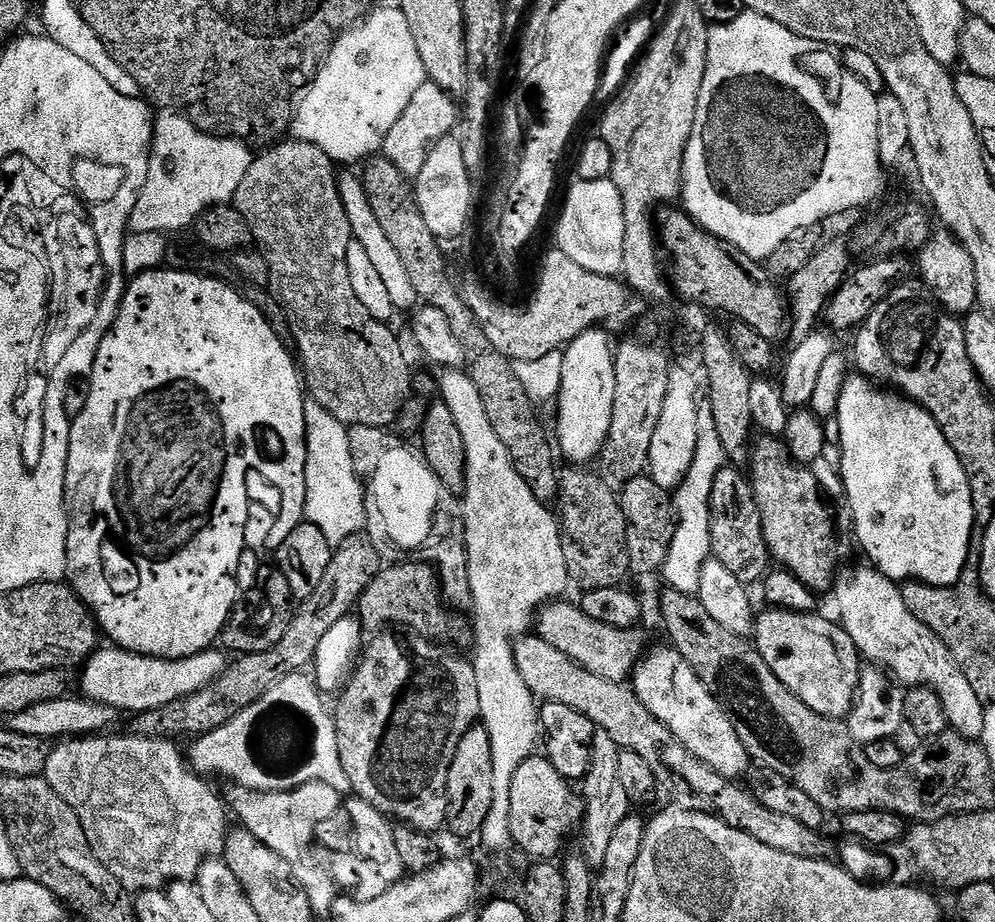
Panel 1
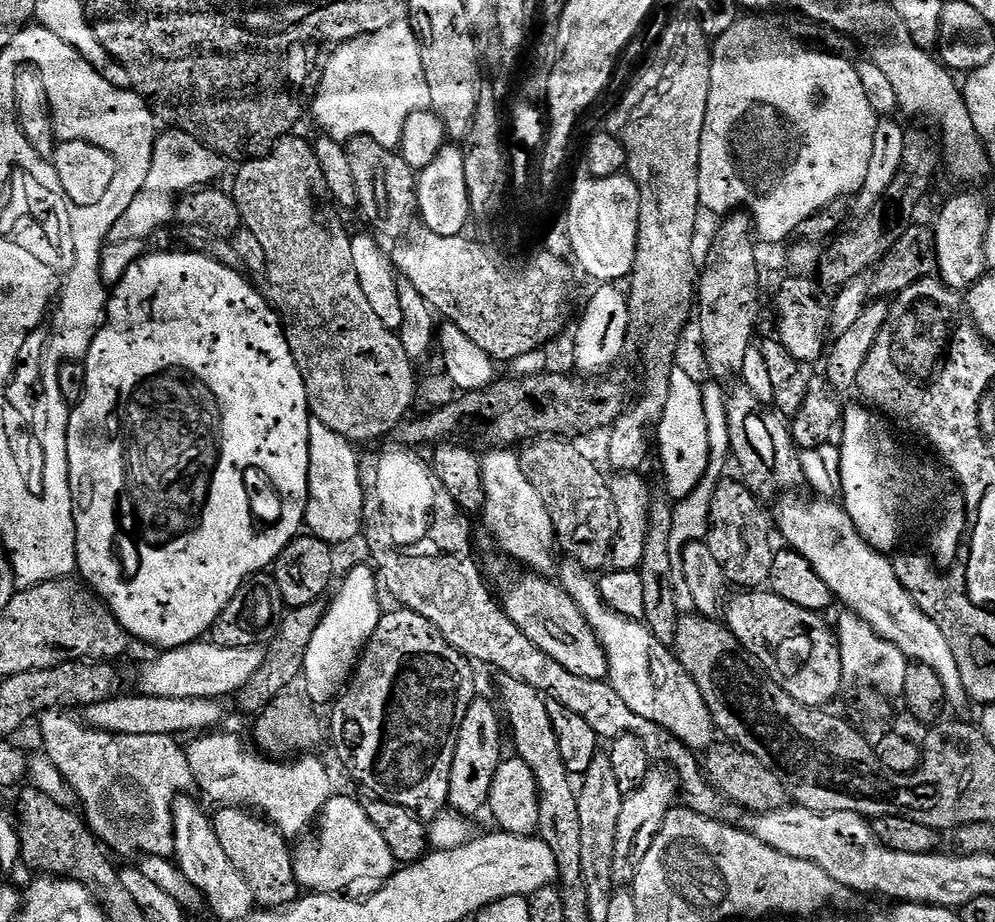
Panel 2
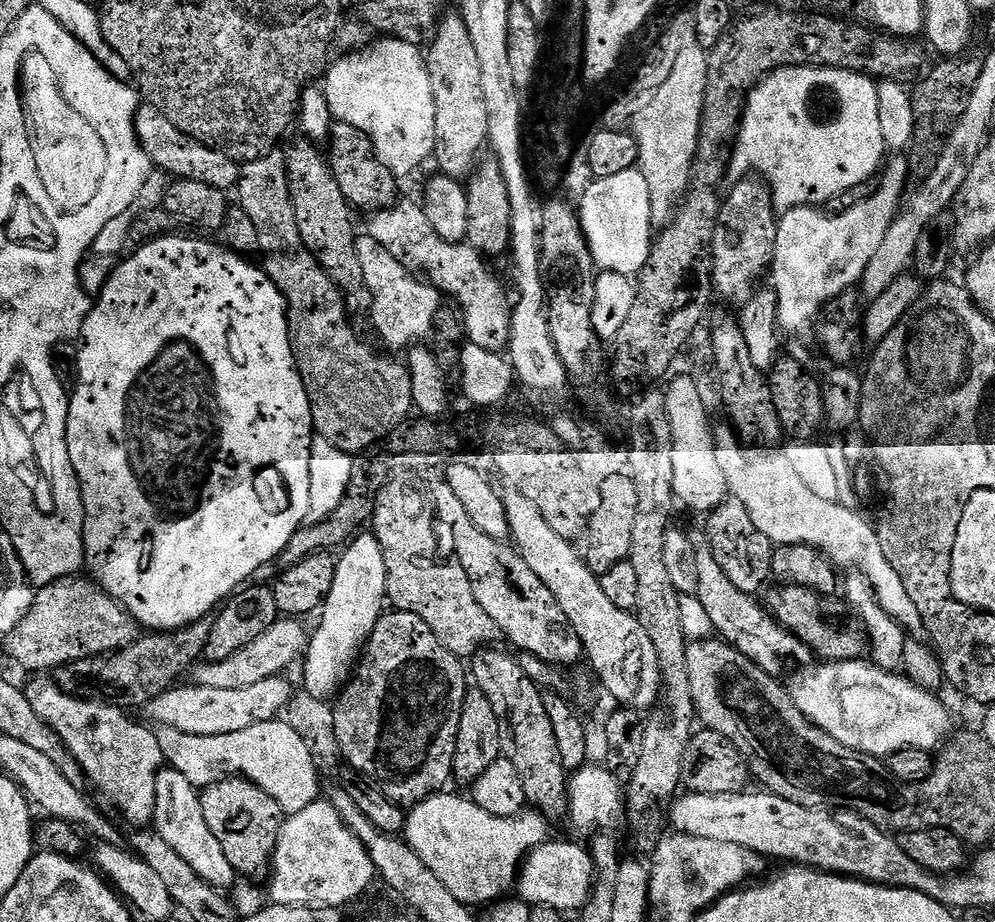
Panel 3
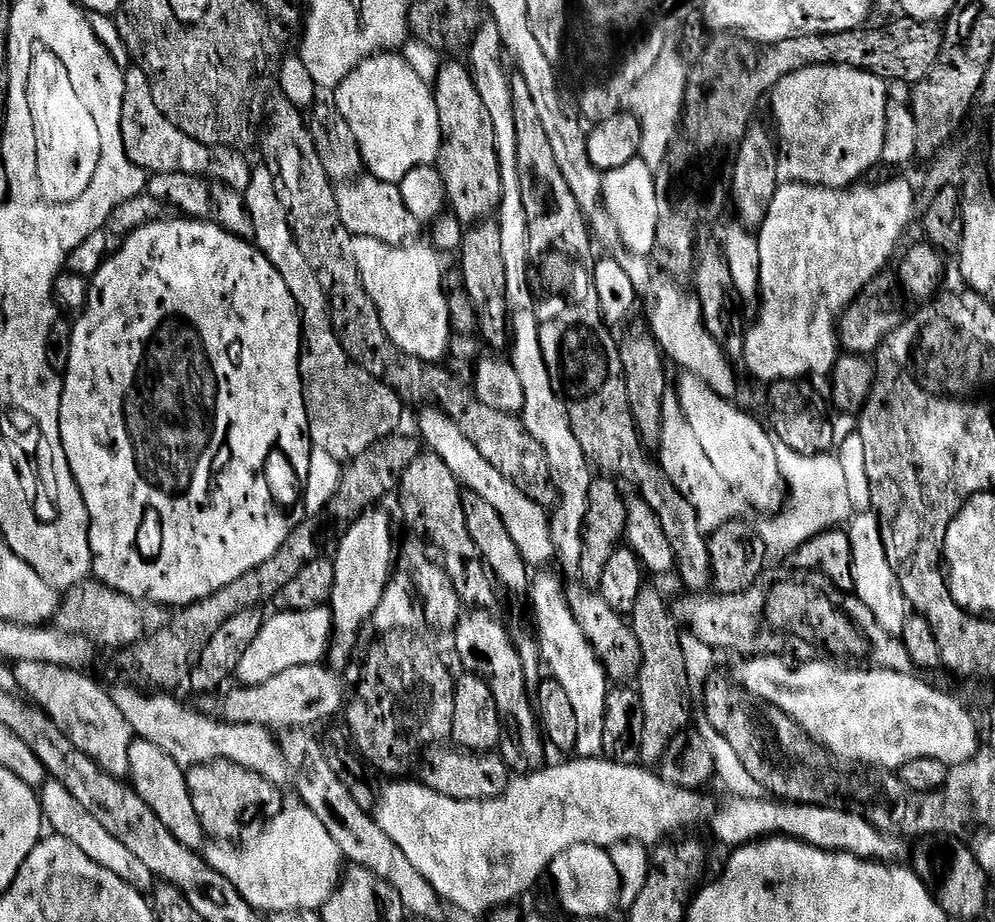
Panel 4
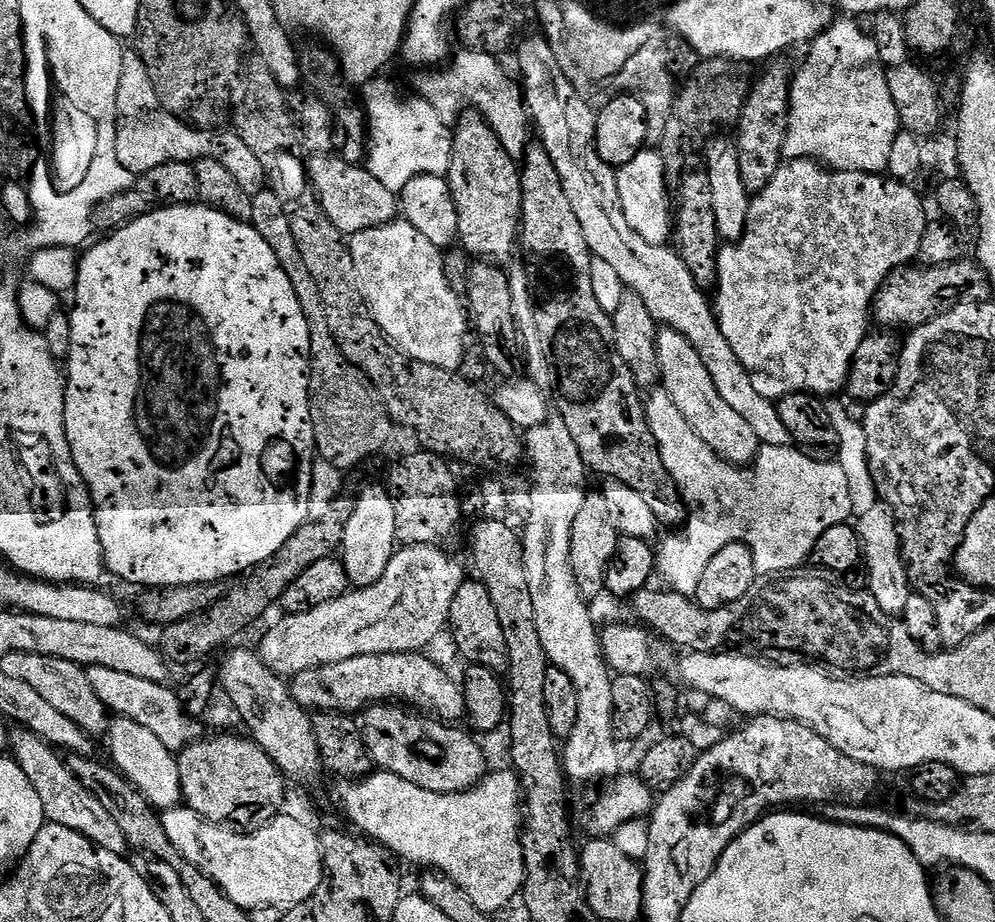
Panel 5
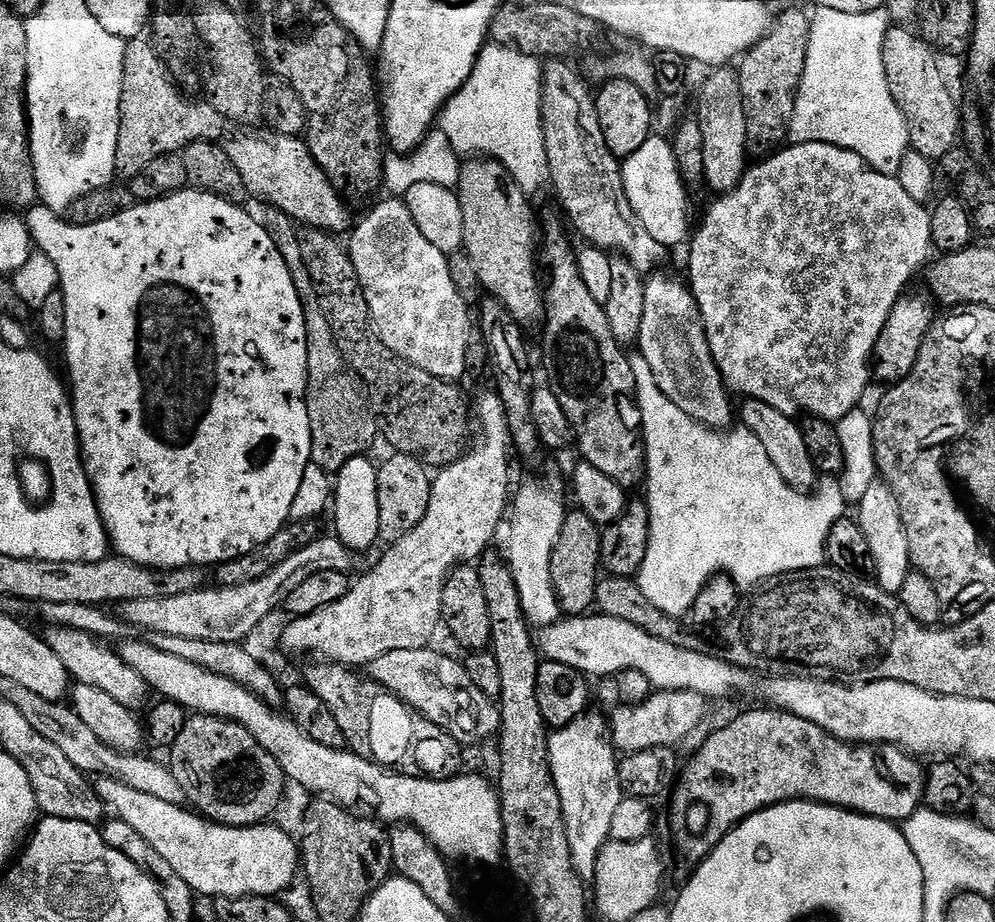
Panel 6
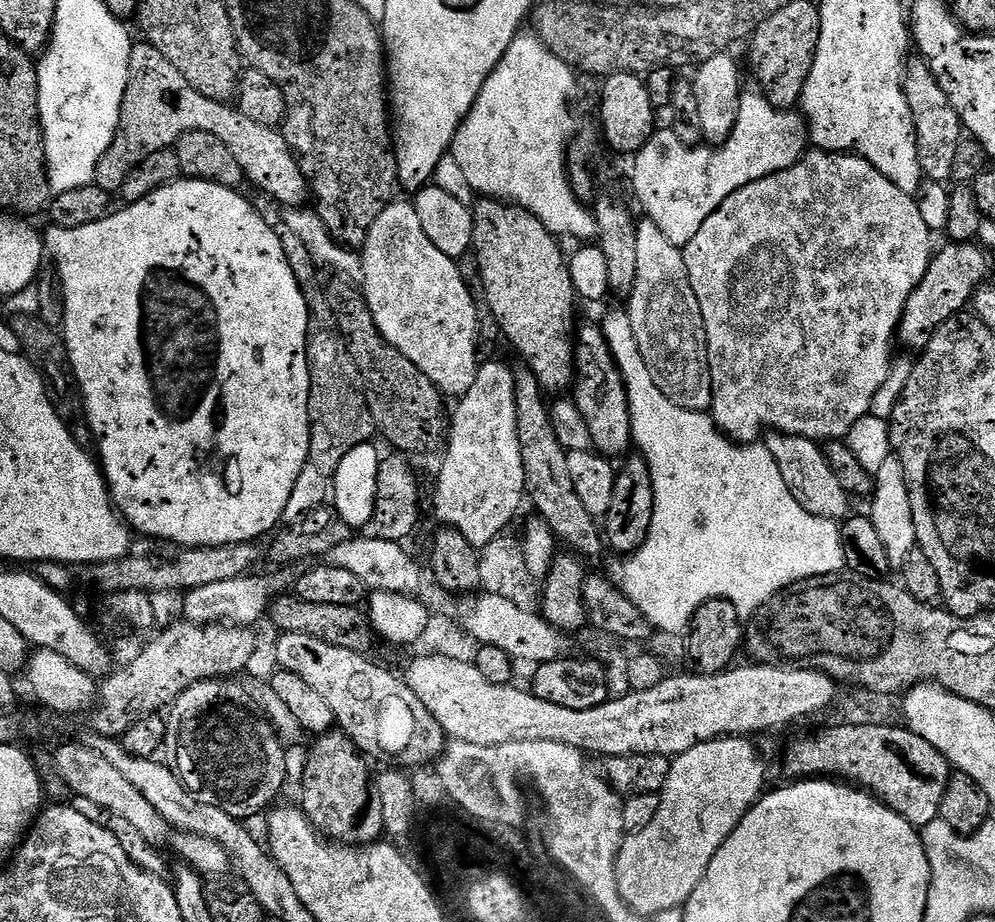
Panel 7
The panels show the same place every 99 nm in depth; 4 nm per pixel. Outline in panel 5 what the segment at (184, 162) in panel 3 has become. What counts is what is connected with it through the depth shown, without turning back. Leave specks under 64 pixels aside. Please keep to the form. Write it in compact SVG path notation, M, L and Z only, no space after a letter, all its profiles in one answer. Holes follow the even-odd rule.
M135 50L125 51L122 58L122 78L118 78L118 102L116 103L116 149L118 162L133 174L154 170L166 162L186 162L195 165L198 160L222 162L235 180L241 184L246 194L256 196L265 191L266 177L262 162L254 158L254 150L242 142L235 131L205 130L185 124L183 120L172 116L160 107L150 74L144 68L140 53Z

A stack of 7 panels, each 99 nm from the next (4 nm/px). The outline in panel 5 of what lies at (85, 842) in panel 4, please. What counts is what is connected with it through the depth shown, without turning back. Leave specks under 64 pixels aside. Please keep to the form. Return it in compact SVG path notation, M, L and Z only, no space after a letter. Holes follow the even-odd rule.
M17 727L10 736L10 752L16 764L22 766L22 774L30 778L30 786L38 790L38 798L42 802L47 823L78 830L78 834L82 834L102 850L121 854L129 851L126 834L122 834L114 818L110 818L109 812L103 808L102 802L98 802L98 798L94 798L94 794L90 794L90 790L86 790L86 786L82 786L74 778L65 757L57 749L42 738L38 738L38 734Z

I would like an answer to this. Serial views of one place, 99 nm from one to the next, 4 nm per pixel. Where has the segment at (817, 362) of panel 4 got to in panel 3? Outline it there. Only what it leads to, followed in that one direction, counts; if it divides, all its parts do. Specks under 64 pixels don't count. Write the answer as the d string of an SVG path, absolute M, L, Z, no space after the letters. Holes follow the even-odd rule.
M893 155L893 160L883 165L882 175L879 177L880 185L873 196L857 202L853 208L840 212L837 216L827 216L824 210L816 206L803 208L789 208L779 217L778 238L774 246L774 254L770 265L770 287L776 294L776 323L788 334L800 334L803 328L817 319L821 308L830 300L845 295L849 290L855 289L864 276L866 266L870 266L870 258L874 258L882 238L886 238L886 230L890 230L892 220L902 207L906 191L904 187L910 184L908 162L903 155Z

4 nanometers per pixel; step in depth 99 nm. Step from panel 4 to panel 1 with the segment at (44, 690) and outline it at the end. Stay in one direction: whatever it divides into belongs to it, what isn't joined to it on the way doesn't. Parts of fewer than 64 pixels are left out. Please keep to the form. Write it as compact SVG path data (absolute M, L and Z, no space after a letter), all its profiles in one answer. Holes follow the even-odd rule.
M116 734L61 739L55 745L57 748L49 751L42 779L78 814L78 822L82 822L82 830L98 862L102 862L128 892L163 889L175 880L195 881L205 859L223 853L224 838L230 831L230 816L221 793L216 793L203 775L189 767L185 753L183 756L171 739L112 735Z

